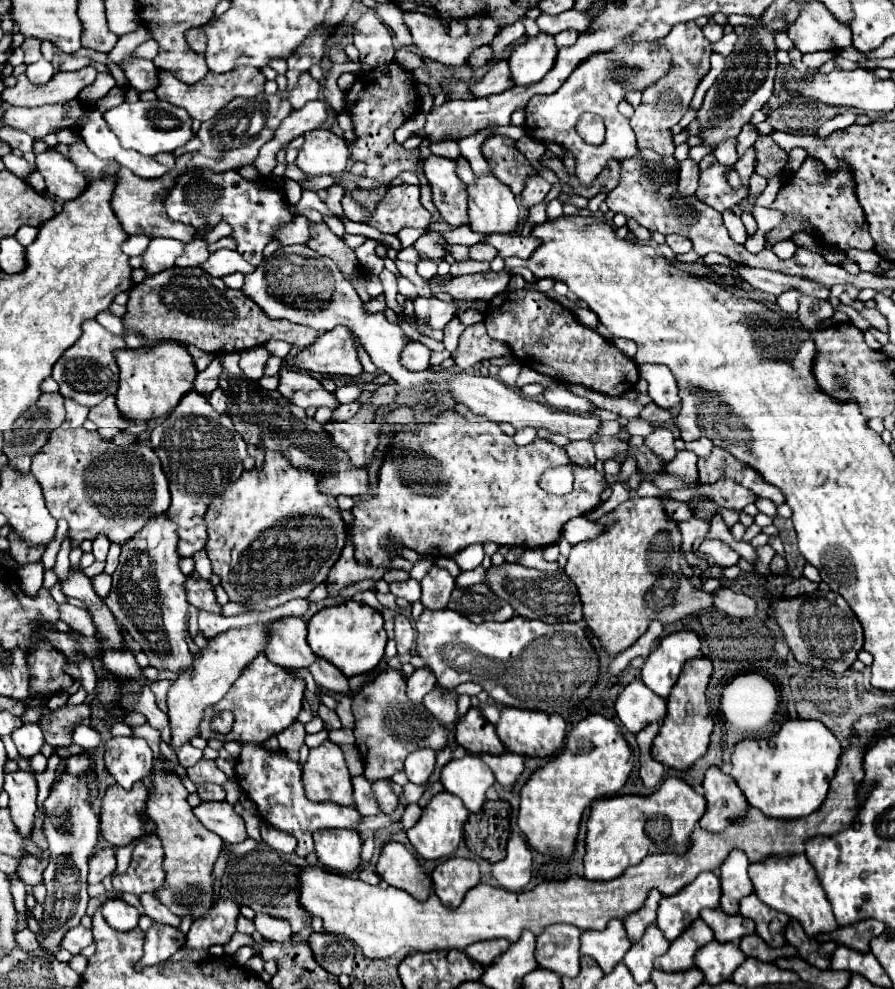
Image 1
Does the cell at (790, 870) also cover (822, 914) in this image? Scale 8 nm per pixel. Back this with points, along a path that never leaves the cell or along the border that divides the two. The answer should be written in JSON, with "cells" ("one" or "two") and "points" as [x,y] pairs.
{"cells":"one","points":[[805,895],[819,906]]}

